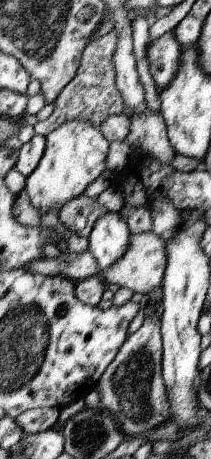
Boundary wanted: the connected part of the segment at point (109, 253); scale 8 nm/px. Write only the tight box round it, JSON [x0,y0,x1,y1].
[87,211,131,273]

